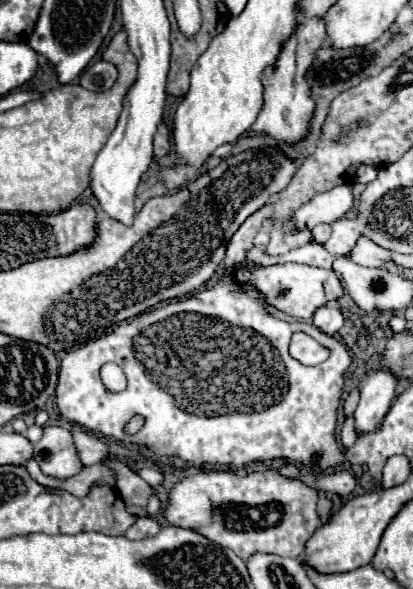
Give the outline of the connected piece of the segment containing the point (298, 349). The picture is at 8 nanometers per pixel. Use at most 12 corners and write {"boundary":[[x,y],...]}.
{"boundary":[[303,332],[293,334],[289,352],[301,364],[321,364],[329,350]]}

